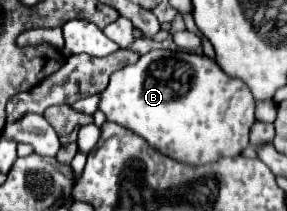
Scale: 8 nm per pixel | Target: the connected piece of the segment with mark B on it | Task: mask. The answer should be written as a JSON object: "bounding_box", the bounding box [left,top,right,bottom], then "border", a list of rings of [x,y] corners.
{"bounding_box":[98,50,256,168],"border":[[[150,50],[136,64],[114,72],[106,90],[100,92],[98,104],[98,110],[104,112],[106,120],[142,136],[154,150],[178,162],[192,164],[194,168],[218,162],[220,158],[240,156],[248,146],[248,132],[256,122],[254,108],[256,100],[242,80],[230,78],[212,58],[204,54],[180,50]]]}

